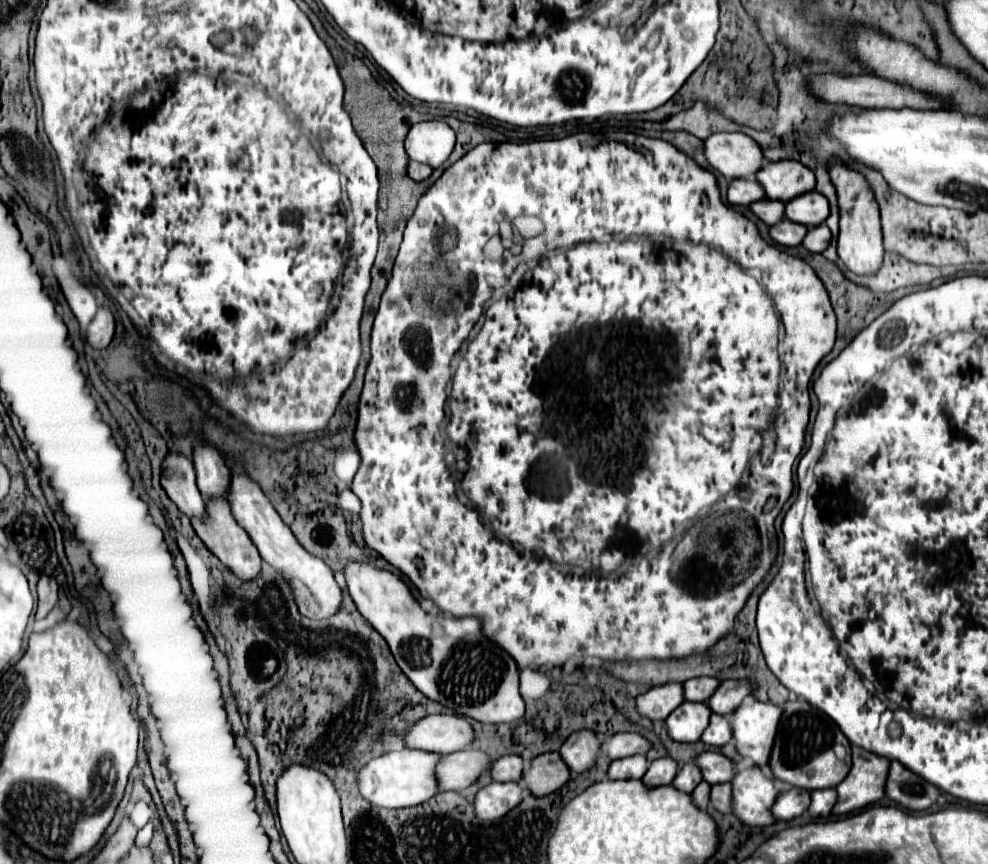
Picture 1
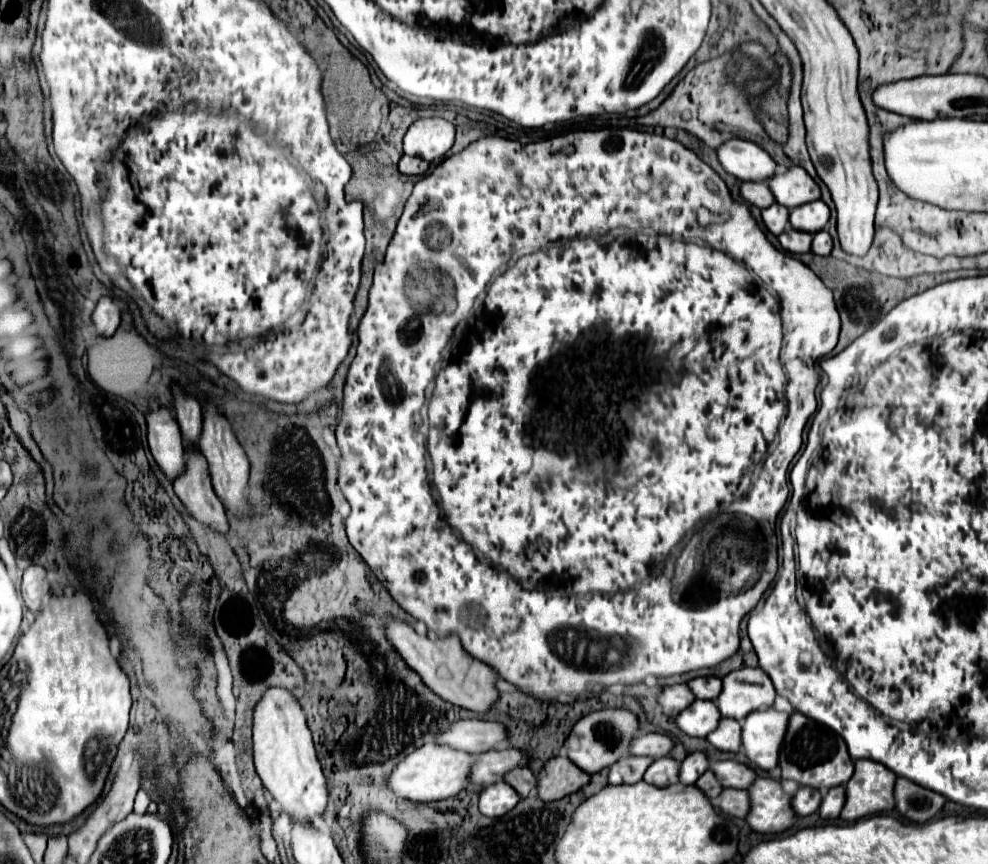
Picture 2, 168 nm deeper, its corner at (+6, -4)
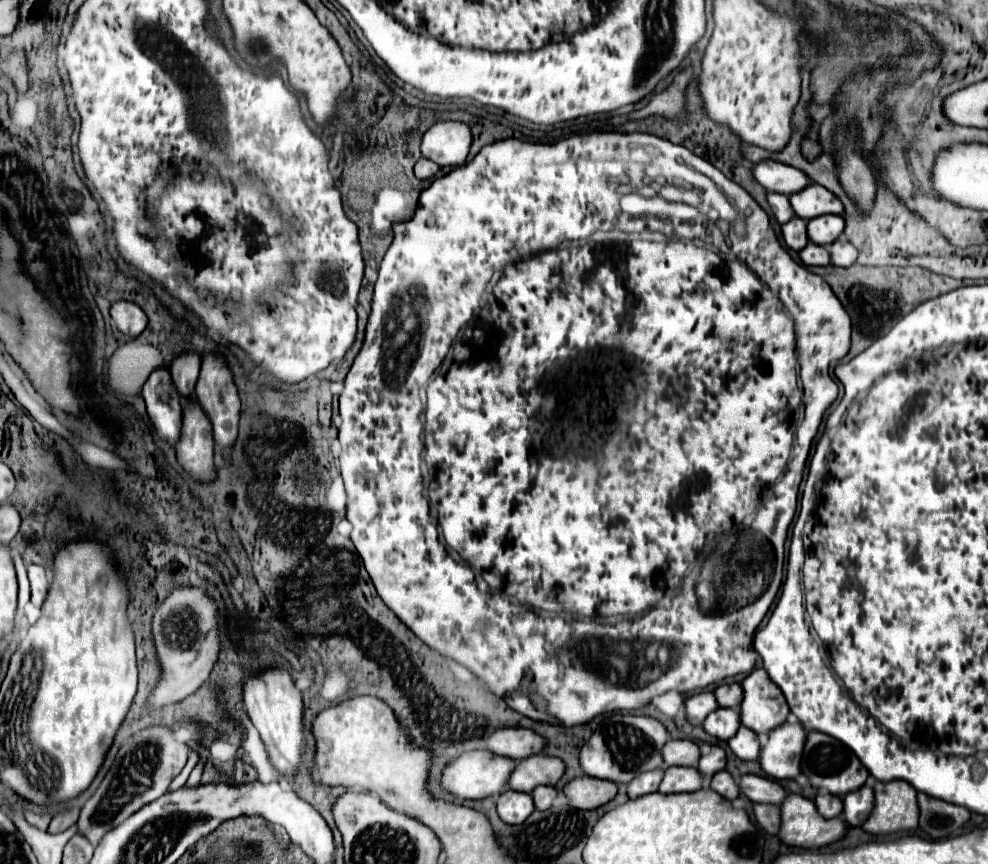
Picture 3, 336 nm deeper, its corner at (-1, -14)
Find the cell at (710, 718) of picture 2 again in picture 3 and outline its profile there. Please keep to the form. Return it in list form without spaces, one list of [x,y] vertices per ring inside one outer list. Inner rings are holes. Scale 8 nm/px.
[[[718,708],[716,712],[710,712],[706,716],[706,720],[702,722],[702,728],[706,734],[718,740],[730,740],[740,728],[740,716],[732,708]]]

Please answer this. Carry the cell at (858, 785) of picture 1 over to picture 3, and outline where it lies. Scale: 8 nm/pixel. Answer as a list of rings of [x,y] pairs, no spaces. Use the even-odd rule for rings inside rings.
[[[904,780],[874,782],[874,808],[862,828],[870,834],[890,834],[918,826],[916,790]]]

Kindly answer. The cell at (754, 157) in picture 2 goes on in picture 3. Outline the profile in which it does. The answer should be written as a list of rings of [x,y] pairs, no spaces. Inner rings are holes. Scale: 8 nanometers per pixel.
[[[762,160],[754,164],[750,170],[756,182],[762,184],[768,192],[780,192],[786,196],[794,194],[796,190],[802,190],[810,182],[810,178],[804,176],[804,172],[776,160]]]

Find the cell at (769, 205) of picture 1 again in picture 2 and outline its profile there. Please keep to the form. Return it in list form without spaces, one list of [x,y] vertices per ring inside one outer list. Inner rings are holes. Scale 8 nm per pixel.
[[[773,204],[773,206],[765,208],[763,222],[771,234],[779,236],[785,230],[785,226],[789,224],[789,208],[785,208],[781,204]]]

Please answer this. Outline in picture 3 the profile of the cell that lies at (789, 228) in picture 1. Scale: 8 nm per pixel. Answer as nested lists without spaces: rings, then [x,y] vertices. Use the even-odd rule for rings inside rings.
[[[808,244],[806,248],[802,248],[800,252],[800,260],[806,264],[806,266],[828,266],[830,264],[830,254],[824,246],[818,246],[818,244]]]

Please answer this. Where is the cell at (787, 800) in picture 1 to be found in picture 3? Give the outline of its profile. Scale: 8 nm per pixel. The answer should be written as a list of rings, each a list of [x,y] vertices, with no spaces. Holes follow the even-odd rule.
[[[816,796],[816,808],[824,818],[836,818],[842,814],[842,800],[838,796]]]

